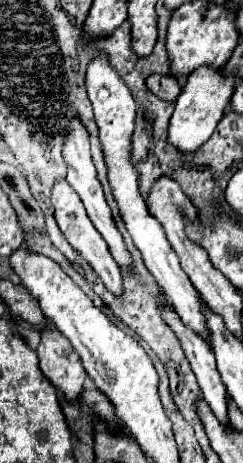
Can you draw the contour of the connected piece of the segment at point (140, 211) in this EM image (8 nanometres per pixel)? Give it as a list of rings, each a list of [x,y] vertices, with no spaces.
[[[104,54],[88,66],[86,90],[88,90],[88,98],[94,106],[96,124],[100,128],[100,142],[102,142],[106,164],[108,164],[110,186],[112,186],[114,198],[120,206],[120,214],[126,224],[126,230],[130,232],[134,244],[142,252],[146,268],[156,278],[156,282],[164,290],[166,298],[174,304],[174,310],[178,312],[178,316],[182,316],[182,322],[188,328],[194,328],[194,332],[198,332],[198,336],[202,336],[202,340],[206,340],[210,344],[210,330],[206,328],[206,314],[202,310],[204,302],[200,298],[200,292],[194,288],[194,284],[190,284],[190,278],[186,276],[186,272],[182,272],[180,260],[178,260],[174,248],[170,248],[166,234],[162,232],[162,224],[158,224],[158,220],[154,220],[154,216],[150,216],[146,212],[146,202],[138,194],[138,176],[136,176],[134,166],[130,164],[130,138],[134,132],[136,102],[134,102],[130,90],[126,88],[126,84],[122,82],[122,78],[118,76],[118,72],[110,68],[108,58]]]

